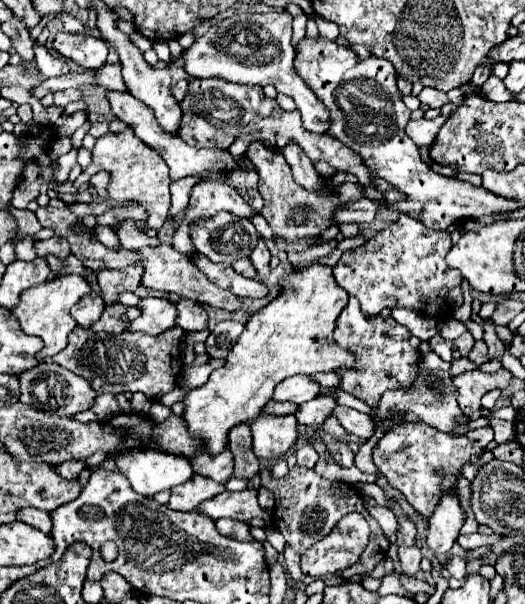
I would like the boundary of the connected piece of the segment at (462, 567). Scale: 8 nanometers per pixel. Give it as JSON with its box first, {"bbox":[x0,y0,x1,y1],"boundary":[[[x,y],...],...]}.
{"bbox":[445,557,467,579],"boundary":[[[451,557],[451,559],[447,559],[445,567],[451,573],[451,577],[463,579],[467,575],[467,561],[465,561],[465,557]]]}

